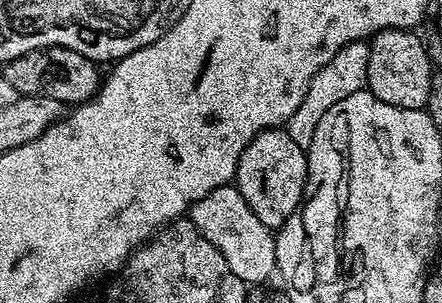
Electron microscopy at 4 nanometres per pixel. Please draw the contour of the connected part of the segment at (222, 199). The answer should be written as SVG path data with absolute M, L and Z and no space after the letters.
M229 184L222 188L216 188L202 200L193 204L190 211L192 222L226 256L226 264L230 264L230 272L238 276L246 284L252 282L264 282L271 274L277 273L276 269L276 234L273 227L262 224L258 216L246 204L242 192L235 185Z

